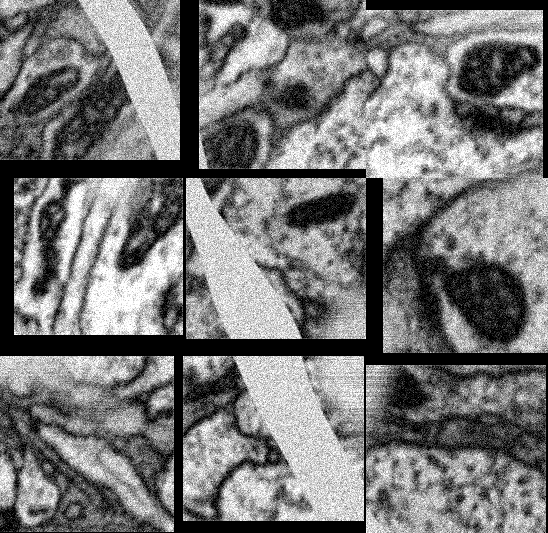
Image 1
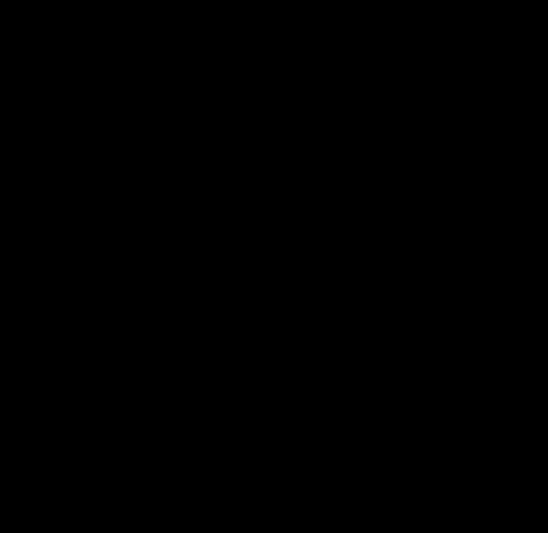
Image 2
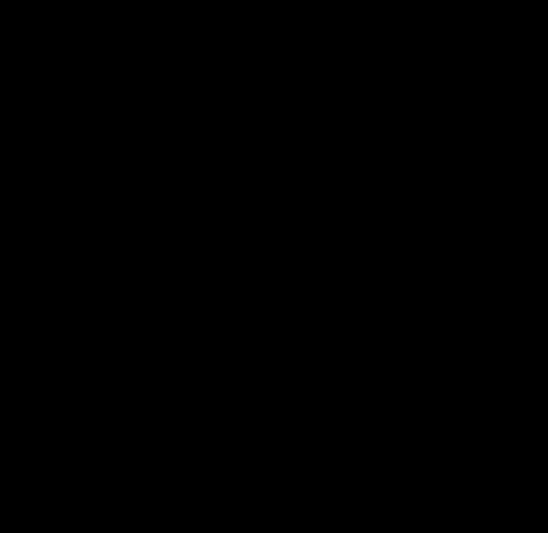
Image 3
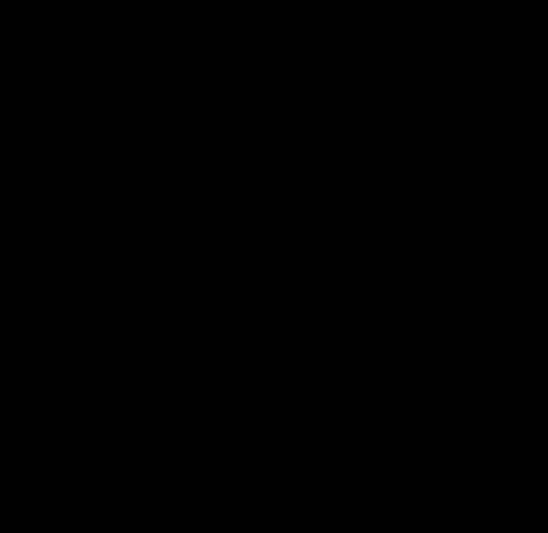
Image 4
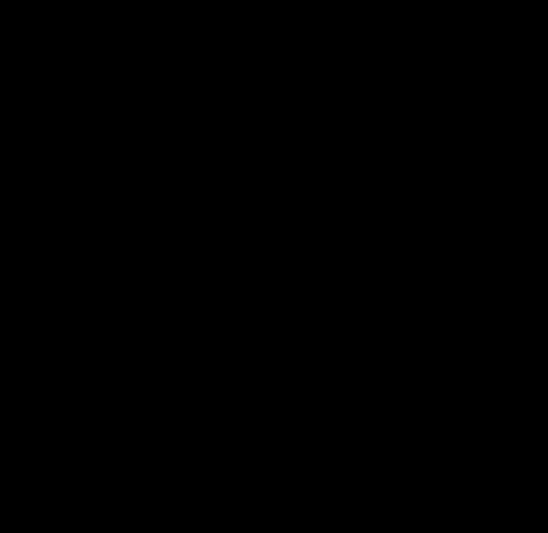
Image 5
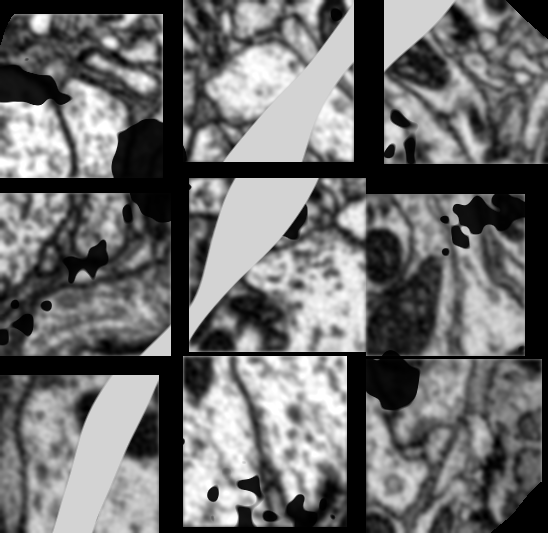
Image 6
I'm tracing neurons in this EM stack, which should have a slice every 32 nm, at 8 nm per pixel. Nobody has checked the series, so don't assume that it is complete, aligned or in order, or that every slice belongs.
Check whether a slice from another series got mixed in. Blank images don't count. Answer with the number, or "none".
none

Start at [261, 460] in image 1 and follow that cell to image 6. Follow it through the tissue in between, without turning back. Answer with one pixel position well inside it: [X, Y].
[97, 120]

